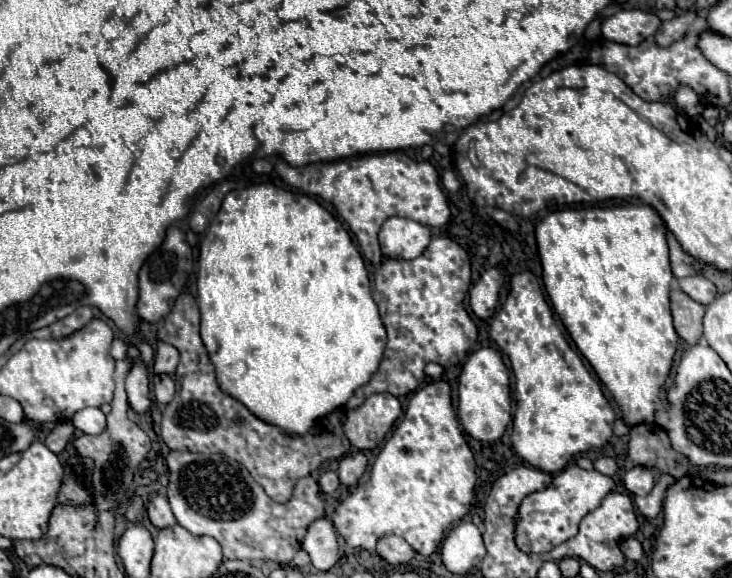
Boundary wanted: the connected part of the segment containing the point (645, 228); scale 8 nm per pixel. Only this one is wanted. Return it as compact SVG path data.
M649 204L554 210L537 224L535 240L543 266L543 284L553 308L579 352L589 360L599 380L621 406L625 424L653 422L655 410L661 408L659 390L669 376L677 350L677 334L669 310L669 284L673 274L663 218Z

